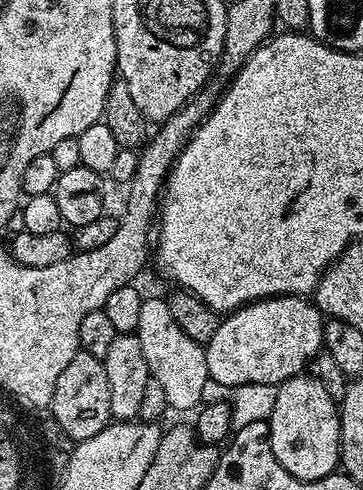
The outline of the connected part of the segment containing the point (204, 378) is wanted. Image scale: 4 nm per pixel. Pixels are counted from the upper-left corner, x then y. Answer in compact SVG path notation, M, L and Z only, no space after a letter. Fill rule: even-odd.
M149 296L139 310L139 326L135 335L139 338L139 346L143 346L143 358L147 358L147 366L152 383L163 386L166 405L170 409L178 408L185 412L196 409L202 403L201 395L211 381L207 370L207 358L204 347L195 341L175 322L171 315L168 299Z

